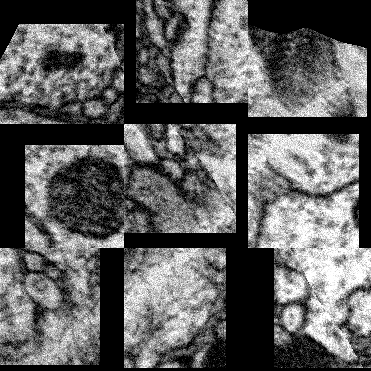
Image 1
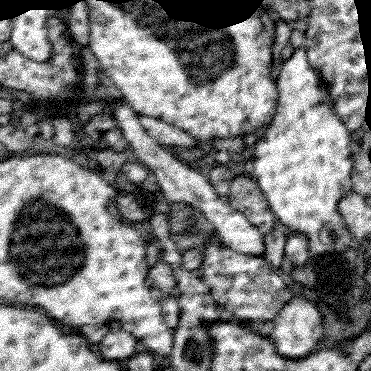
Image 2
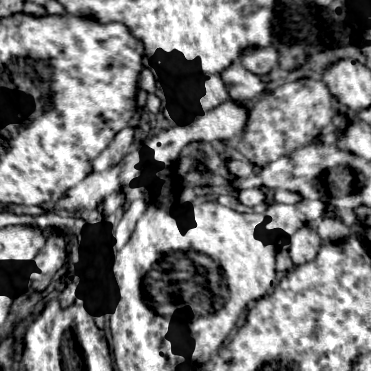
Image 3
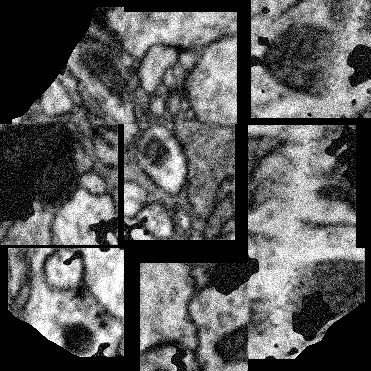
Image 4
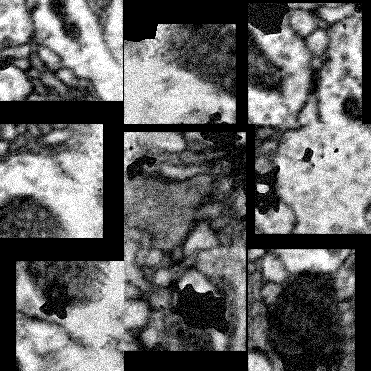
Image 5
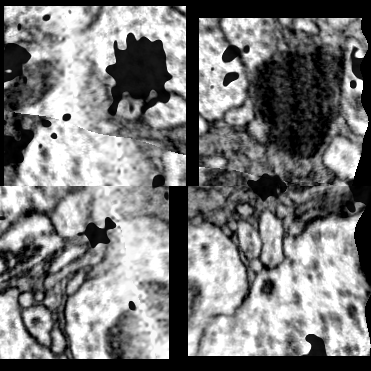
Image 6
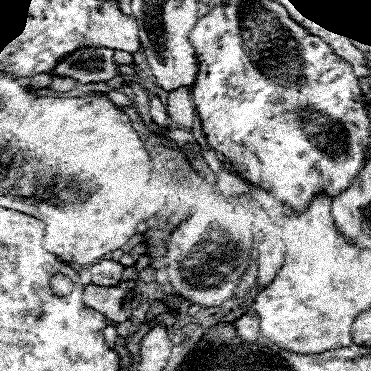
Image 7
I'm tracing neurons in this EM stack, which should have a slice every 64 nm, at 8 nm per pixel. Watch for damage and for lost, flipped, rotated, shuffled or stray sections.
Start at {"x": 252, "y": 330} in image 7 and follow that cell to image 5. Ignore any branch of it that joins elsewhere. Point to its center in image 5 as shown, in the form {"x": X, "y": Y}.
{"x": 273, "y": 272}

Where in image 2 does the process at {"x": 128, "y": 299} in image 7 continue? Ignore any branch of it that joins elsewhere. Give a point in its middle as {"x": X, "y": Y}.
{"x": 119, "y": 347}

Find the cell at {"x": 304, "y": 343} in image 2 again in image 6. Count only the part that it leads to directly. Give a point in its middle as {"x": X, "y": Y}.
{"x": 340, "y": 154}

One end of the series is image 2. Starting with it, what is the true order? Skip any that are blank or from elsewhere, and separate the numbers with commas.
2, 3, 1, 5, 4, 6, 7

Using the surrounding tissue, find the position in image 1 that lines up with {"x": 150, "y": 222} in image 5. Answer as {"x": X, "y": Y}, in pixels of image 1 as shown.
{"x": 150, "y": 211}

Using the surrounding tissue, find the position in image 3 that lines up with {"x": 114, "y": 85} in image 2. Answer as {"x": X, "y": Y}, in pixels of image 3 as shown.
{"x": 63, "y": 192}

